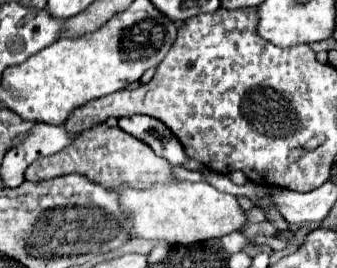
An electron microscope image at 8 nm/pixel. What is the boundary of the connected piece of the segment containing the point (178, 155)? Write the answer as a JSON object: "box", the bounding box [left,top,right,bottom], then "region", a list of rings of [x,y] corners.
{"box":[119,115,189,165],"region":[[[149,115],[119,117],[119,127],[131,135],[137,135],[137,139],[145,141],[157,155],[165,157],[171,165],[183,165],[189,159],[179,139],[163,123]]]}

